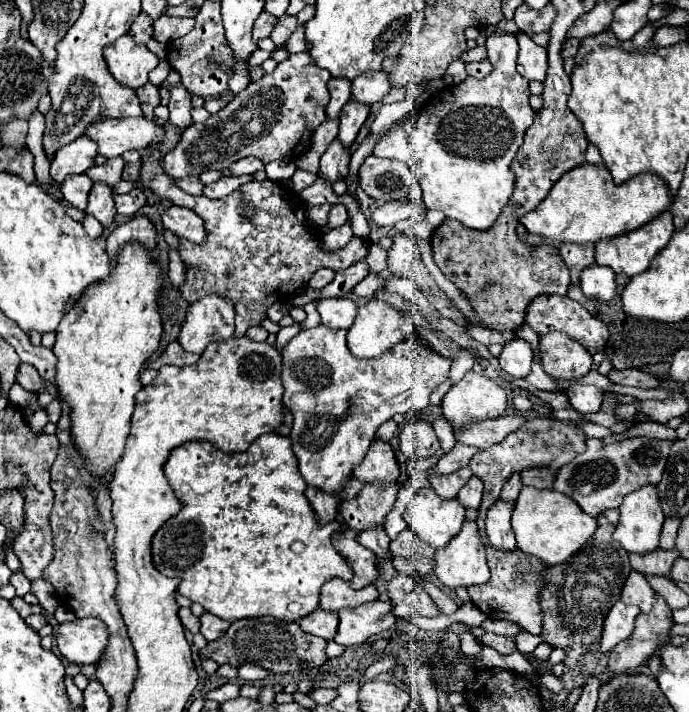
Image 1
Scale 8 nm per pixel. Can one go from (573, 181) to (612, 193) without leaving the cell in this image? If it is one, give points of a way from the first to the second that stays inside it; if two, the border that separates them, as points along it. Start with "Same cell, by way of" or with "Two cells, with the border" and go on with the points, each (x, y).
Same cell, by way of (589, 199)

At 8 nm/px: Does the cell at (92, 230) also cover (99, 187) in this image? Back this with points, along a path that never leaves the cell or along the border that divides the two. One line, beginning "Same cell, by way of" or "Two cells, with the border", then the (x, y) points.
Two cells, with the border (86, 214), (91, 214), (92, 216), (94, 216), (94, 218), (96, 218), (96, 220), (98, 220), (98, 222), (102, 224), (103, 229)

